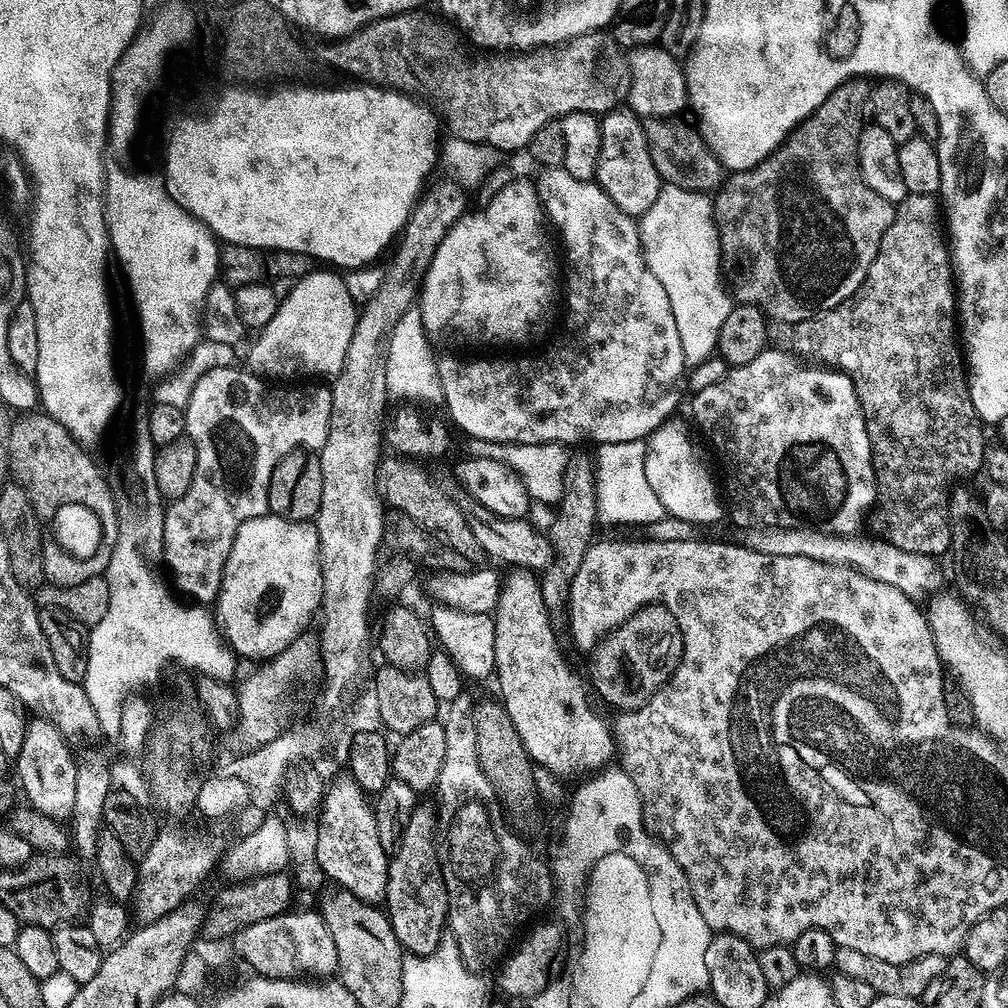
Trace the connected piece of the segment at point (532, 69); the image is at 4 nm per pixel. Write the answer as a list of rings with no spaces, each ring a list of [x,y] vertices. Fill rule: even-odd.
[[[413,10],[374,20],[351,36],[325,43],[328,45],[321,50],[320,56],[326,63],[352,76],[361,76],[364,79],[361,81],[403,92],[431,106],[439,119],[448,123],[455,139],[487,144],[493,150],[527,149],[537,130],[559,121],[567,112],[602,114],[616,102],[616,87],[619,84],[621,87],[626,76],[626,56],[607,31],[587,32],[551,46],[520,50],[516,52],[517,56],[471,56],[460,45],[450,25],[426,13]]]

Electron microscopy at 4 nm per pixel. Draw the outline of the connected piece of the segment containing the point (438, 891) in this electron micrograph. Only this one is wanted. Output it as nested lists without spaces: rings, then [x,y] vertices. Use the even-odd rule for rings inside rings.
[[[424,802],[417,803],[401,834],[400,846],[388,861],[385,894],[388,921],[407,953],[428,956],[445,935],[448,922],[445,873],[445,865],[440,865],[440,852],[436,849],[436,812]]]

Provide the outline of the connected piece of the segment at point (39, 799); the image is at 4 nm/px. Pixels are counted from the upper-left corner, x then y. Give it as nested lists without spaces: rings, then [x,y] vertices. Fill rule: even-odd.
[[[32,718],[28,721],[26,742],[14,758],[14,776],[20,779],[27,803],[34,810],[61,822],[71,821],[74,814],[74,794],[78,794],[76,770],[78,761],[72,757],[73,749],[66,737],[49,720]]]

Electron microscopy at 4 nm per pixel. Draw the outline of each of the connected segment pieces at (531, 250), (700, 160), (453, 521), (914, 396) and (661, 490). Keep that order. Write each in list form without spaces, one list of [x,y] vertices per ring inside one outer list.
[[[512,180],[505,188],[500,188],[492,196],[492,201],[485,208],[480,208],[477,212],[468,210],[463,216],[457,218],[452,224],[442,242],[437,246],[437,252],[429,264],[428,272],[424,276],[423,283],[419,289],[418,311],[420,321],[424,327],[424,332],[429,341],[437,345],[444,344],[447,340],[453,340],[456,344],[489,344],[492,348],[520,348],[523,344],[532,344],[535,340],[540,340],[552,328],[552,319],[556,316],[556,303],[562,300],[562,284],[556,279],[561,279],[562,264],[556,261],[558,248],[552,245],[552,236],[548,233],[550,229],[549,221],[546,219],[546,209],[537,191],[537,185],[531,180]]]
[[[650,116],[643,121],[644,133],[650,146],[650,159],[654,161],[654,170],[658,170],[661,181],[685,186],[694,182],[696,191],[705,194],[719,189],[725,179],[726,170],[718,162],[716,155],[708,149],[699,131],[691,123],[680,124],[677,128],[672,123],[671,119],[662,116]]]
[[[381,459],[376,466],[377,490],[384,504],[389,509],[410,514],[429,533],[441,536],[447,547],[460,555],[461,559],[470,564],[479,563],[483,557],[483,550],[474,536],[470,526],[470,516],[464,513],[438,485],[434,484],[424,472],[419,472],[412,464],[404,460]]]
[[[908,194],[901,204],[895,205],[896,213],[886,230],[882,234],[882,242],[878,246],[878,254],[874,262],[870,262],[868,273],[858,286],[858,290],[850,298],[846,298],[838,306],[811,316],[797,324],[777,320],[769,323],[768,338],[773,349],[790,352],[801,361],[819,362],[823,367],[838,372],[844,372],[852,380],[856,397],[860,403],[860,413],[864,416],[866,434],[870,438],[872,447],[872,469],[876,475],[876,502],[870,512],[871,531],[879,539],[898,546],[898,550],[910,550],[910,554],[926,554],[937,558],[943,557],[952,547],[952,518],[950,515],[950,501],[959,480],[968,480],[976,471],[983,469],[986,464],[986,443],[984,444],[985,425],[982,423],[981,413],[974,410],[974,402],[968,396],[968,373],[966,361],[962,355],[961,345],[958,343],[958,292],[954,287],[954,269],[950,255],[950,244],[946,239],[946,224],[942,219],[942,208],[935,195]]]
[[[680,414],[673,415],[647,437],[646,482],[650,482],[650,490],[658,494],[658,502],[662,502],[667,515],[682,518],[693,526],[716,524],[724,516],[724,508],[720,505],[720,492],[716,489],[712,468],[708,465],[703,450],[696,445],[696,440],[692,437],[693,429],[689,421],[685,420]]]

